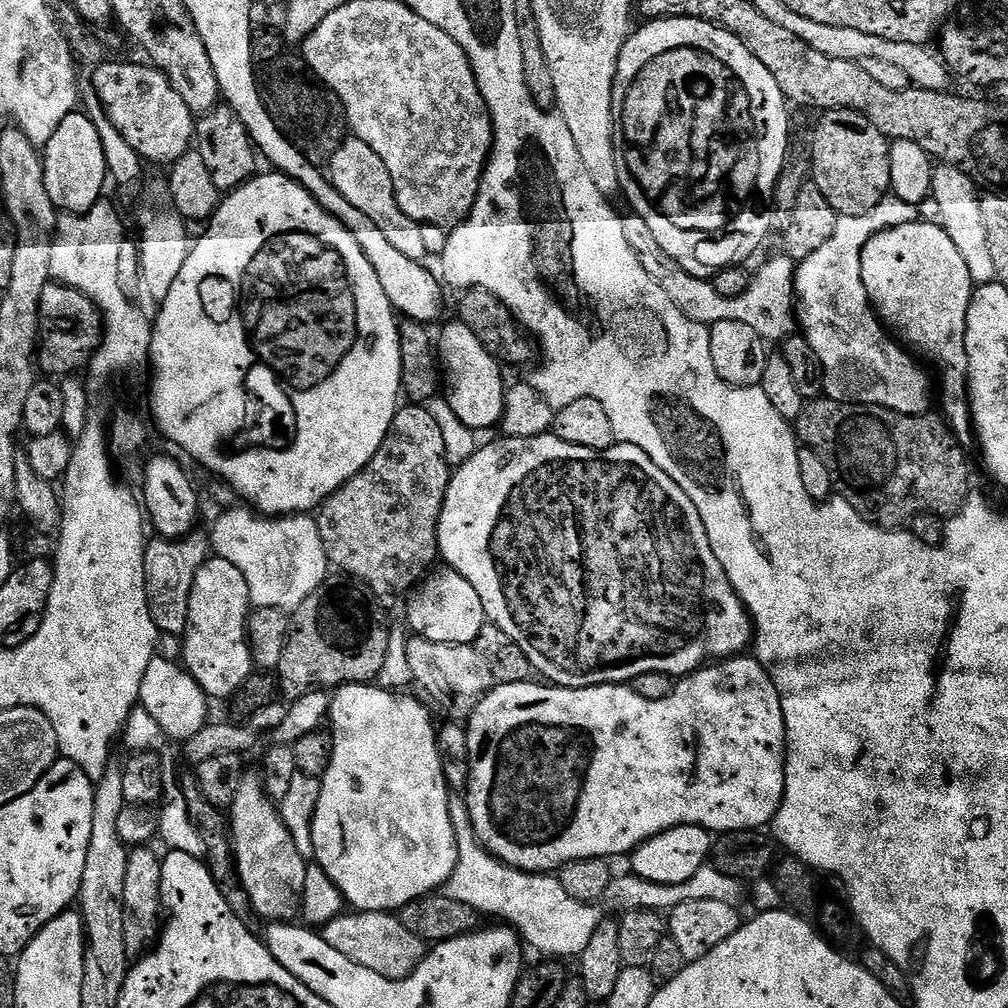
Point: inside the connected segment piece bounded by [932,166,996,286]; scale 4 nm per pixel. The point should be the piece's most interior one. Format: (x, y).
(956, 191)

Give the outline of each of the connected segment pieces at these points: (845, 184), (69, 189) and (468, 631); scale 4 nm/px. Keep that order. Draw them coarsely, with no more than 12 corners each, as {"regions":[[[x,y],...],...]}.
{"regions":[[[835,108],[812,140],[814,182],[841,217],[892,186],[889,137]],[[75,110],[45,145],[47,190],[88,211],[108,183],[103,131]],[[433,571],[408,608],[411,631],[475,645],[482,598],[461,572]]]}

